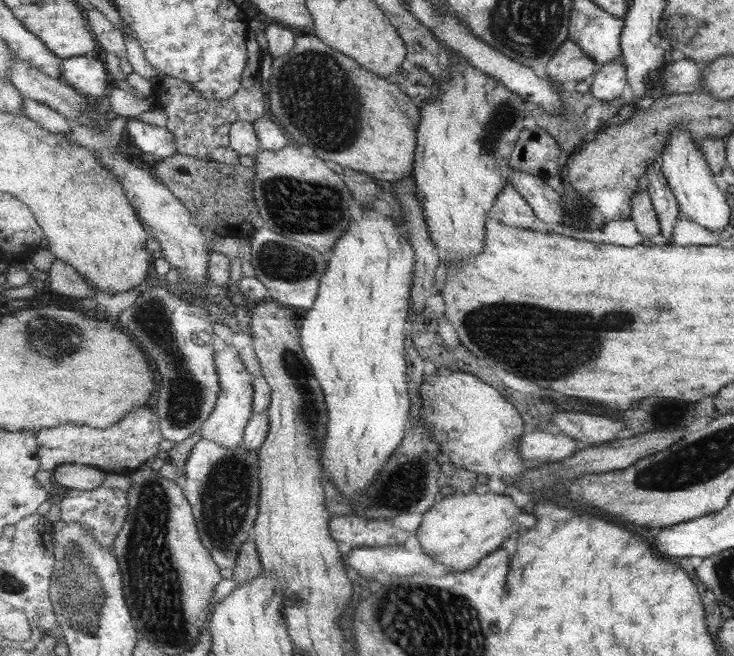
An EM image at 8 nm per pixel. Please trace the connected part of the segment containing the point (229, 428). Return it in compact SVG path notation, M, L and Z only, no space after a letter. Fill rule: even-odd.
M229 346L220 352L215 352L215 360L218 365L222 392L209 419L200 428L202 438L214 440L225 448L236 448L244 439L246 426L254 415L254 376L245 368L239 352L233 353L228 350Z

